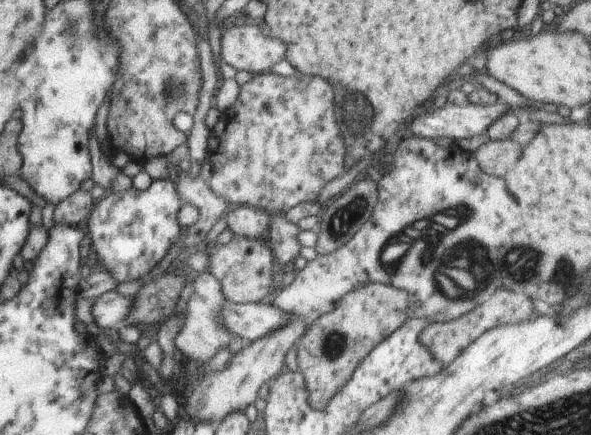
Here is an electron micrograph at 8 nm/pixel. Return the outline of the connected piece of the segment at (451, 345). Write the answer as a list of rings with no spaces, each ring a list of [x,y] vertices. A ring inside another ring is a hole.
[[[501,287],[486,299],[484,303],[479,304],[466,315],[446,323],[430,324],[424,330],[421,339],[429,349],[429,352],[435,357],[435,360],[438,360],[443,367],[446,367],[484,332],[501,325],[525,323],[533,318],[535,312],[535,307],[532,305],[532,299],[529,296]]]

